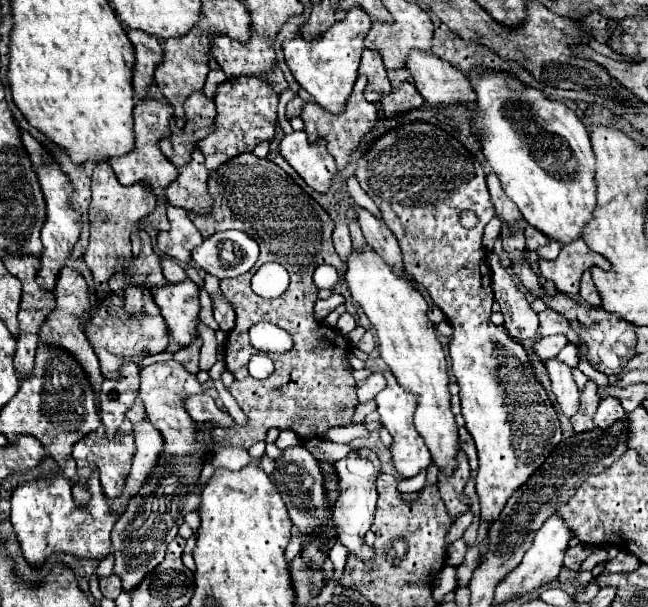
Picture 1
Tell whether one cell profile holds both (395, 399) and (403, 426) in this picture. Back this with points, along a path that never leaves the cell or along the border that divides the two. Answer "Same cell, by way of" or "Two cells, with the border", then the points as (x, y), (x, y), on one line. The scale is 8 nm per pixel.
Same cell, by way of (400, 413)

